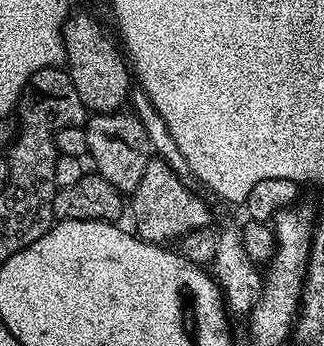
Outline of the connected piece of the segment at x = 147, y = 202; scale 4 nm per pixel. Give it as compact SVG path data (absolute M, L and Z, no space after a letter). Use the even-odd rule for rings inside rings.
M150 158L147 168L143 170L143 178L139 178L139 186L135 186L131 193L132 227L136 235L152 244L164 245L166 242L180 241L189 232L210 227L208 202L199 193L192 192L185 183L164 160Z

